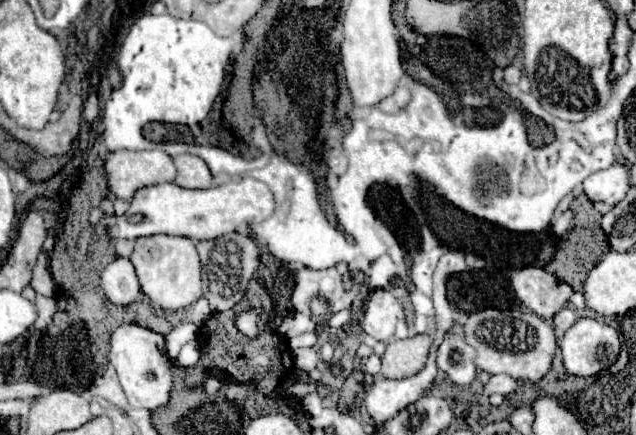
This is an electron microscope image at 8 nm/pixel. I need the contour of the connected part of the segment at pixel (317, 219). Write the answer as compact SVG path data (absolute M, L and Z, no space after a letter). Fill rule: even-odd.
M276 154L266 168L254 170L250 176L266 182L276 198L274 214L260 224L252 224L252 232L258 240L266 242L268 250L278 260L294 266L312 268L312 270L324 270L336 266L338 262L350 264L354 260L356 256L352 252L354 244L350 244L342 232L338 232L334 226L328 224L318 202L316 182L304 166L292 164L286 156Z

